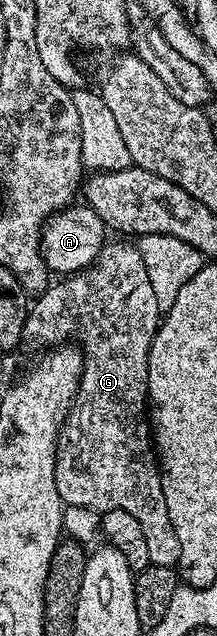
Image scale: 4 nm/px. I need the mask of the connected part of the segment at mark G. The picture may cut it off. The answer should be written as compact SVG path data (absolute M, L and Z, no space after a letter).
M107 241L97 258L86 269L55 281L46 287L45 292L33 299L32 305L26 311L25 337L29 341L31 338L38 346L46 346L42 348L57 348L73 340L82 351L82 379L78 385L78 395L74 397L74 405L71 406L66 421L62 424L62 431L58 433L58 447L56 448L56 492L60 492L63 503L66 506L76 505L82 509L94 509L99 512L123 510L136 516L136 520L140 520L140 528L144 528L144 540L148 544L150 564L152 566L177 567L180 560L180 540L176 540L176 532L168 520L168 504L164 500L162 475L152 441L152 427L148 417L148 352L154 339L154 333L158 330L160 311L156 304L156 292L152 292L152 283L148 280L148 268L144 268L144 256L140 256L137 245L133 241L118 241L122 242Z

